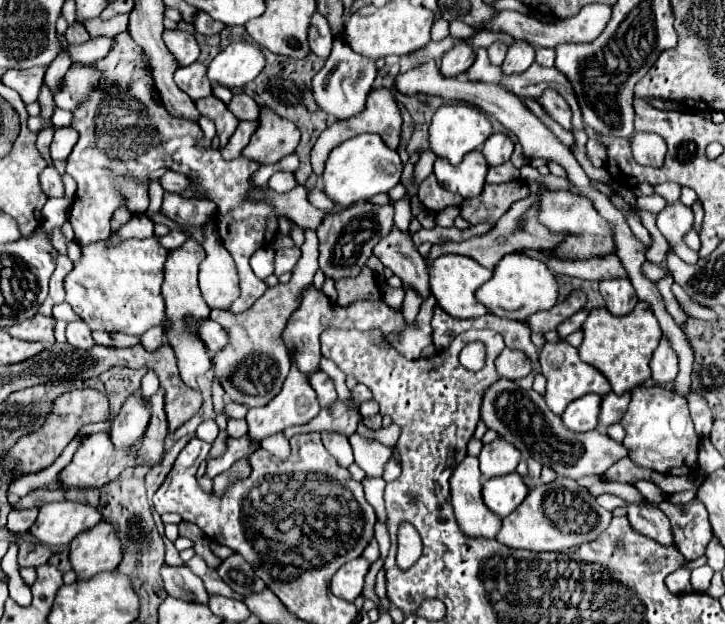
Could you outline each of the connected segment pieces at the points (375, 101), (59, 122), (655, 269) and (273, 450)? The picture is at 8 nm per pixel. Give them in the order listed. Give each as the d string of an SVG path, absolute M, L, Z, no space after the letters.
M373 88L369 92L369 98L367 98L367 104L365 104L365 110L359 114L359 116L353 116L351 120L347 122L339 122L339 126L329 126L327 130L321 132L321 136L317 138L313 150L311 150L311 166L313 166L313 172L321 176L323 168L325 168L325 160L329 156L329 152L339 146L341 142L357 136L357 134L363 134L363 132L375 132L383 138L383 142L389 146L389 148L399 148L401 144L401 126L403 126L403 118L401 118L401 112L397 108L397 102L395 102L395 96L391 90L387 88Z
M55 110L55 114L53 114L53 124L55 124L55 128L59 128L59 126L69 126L73 122L73 112L69 112L69 110Z
M645 260L642 270L645 276L649 280L659 280L659 278L663 278L665 274L667 274L667 270L665 270L665 266L657 266L657 264L653 264L653 262L649 262L649 260Z
M282 432L264 438L261 441L261 447L282 460L287 459L291 453L289 440L283 436Z

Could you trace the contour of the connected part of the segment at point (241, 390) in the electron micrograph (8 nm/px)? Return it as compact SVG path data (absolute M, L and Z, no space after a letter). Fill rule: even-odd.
M303 230L305 244L301 246L303 256L299 258L297 266L293 268L293 278L287 284L277 284L275 288L269 288L249 310L241 314L233 314L229 310L211 310L209 318L219 322L223 328L229 330L229 344L215 356L213 370L219 378L225 392L231 396L233 402L245 404L249 408L263 406L271 402L279 388L283 386L283 380L289 374L291 360L287 354L285 344L281 342L281 332L291 316L291 312L299 306L299 294L305 286L313 282L313 276L317 272L317 234Z

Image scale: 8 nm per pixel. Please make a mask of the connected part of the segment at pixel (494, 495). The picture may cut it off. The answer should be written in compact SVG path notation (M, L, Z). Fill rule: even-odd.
M517 472L483 482L483 502L497 516L509 516L527 496L527 486Z

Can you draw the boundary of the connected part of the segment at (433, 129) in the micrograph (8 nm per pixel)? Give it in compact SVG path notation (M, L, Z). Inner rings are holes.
M451 102L441 106L433 114L429 126L429 148L435 152L437 158L447 158L451 164L459 164L467 152L481 148L483 142L489 138L489 134L491 134L491 122L483 112L461 102Z

